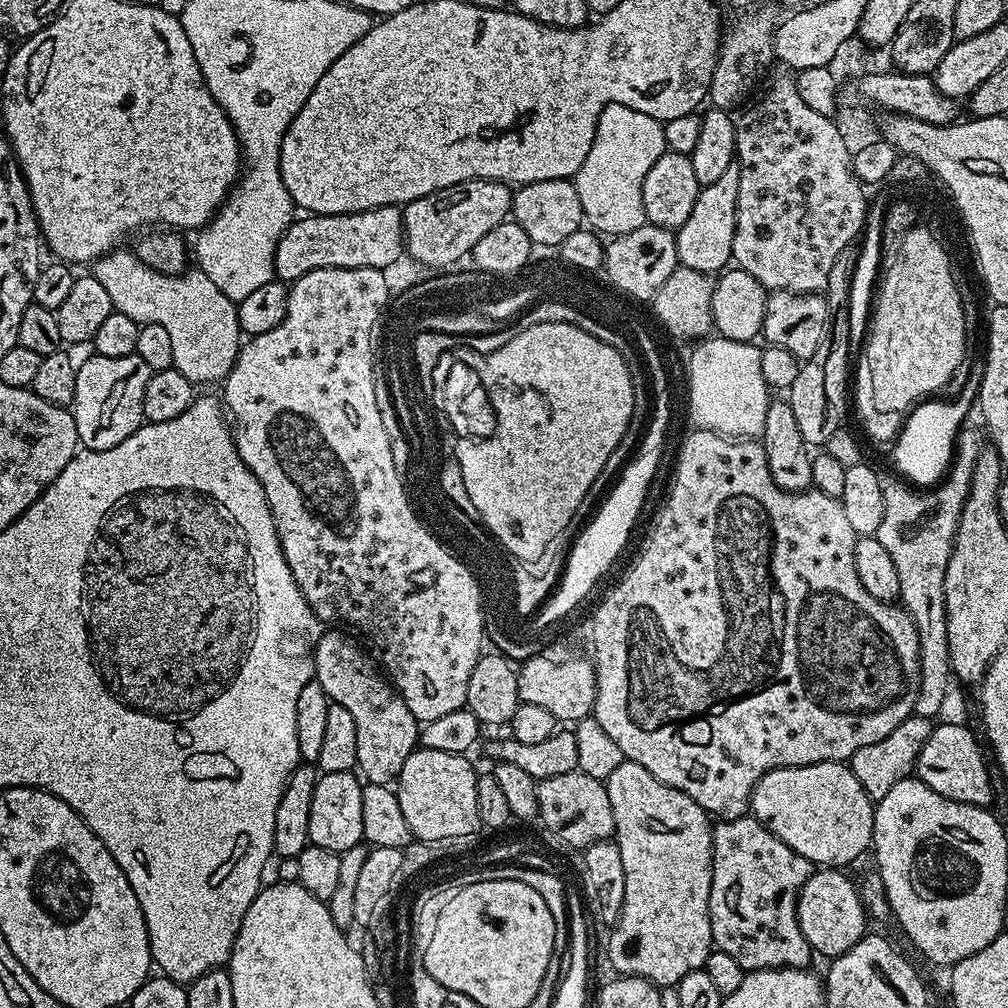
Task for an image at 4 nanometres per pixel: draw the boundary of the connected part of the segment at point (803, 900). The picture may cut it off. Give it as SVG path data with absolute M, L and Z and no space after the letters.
M824 868L813 871L802 886L800 897L796 899L798 926L812 947L813 953L820 952L827 958L835 958L846 954L856 943L866 935L869 917L864 911L864 903L860 900L859 887L843 871L834 868Z

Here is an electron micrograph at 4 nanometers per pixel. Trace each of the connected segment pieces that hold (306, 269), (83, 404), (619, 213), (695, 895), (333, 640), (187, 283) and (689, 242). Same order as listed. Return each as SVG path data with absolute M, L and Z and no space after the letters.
M382 206L371 208L365 212L351 212L350 214L334 214L333 216L317 216L304 214L293 219L292 225L282 234L276 247L275 275L281 281L291 282L310 274L310 270L323 268L379 268L388 270L388 267L399 258L405 247L404 221L402 212L396 206Z
M89 355L85 364L76 370L76 385L70 411L76 427L76 439L87 451L101 452L126 442L145 423L142 398L146 394L146 382L150 382L152 371L142 358L136 355L122 358L106 358Z
M619 106L611 112L598 118L590 154L586 154L586 162L582 162L574 177L587 227L608 238L630 234L630 230L638 230L638 226L646 223L642 182L646 182L650 166L666 150L661 121Z
M624 760L616 770L607 778L606 787L610 794L610 806L614 810L614 826L616 827L614 839L622 854L622 870L626 870L626 898L620 911L620 917L616 923L611 925L608 936L608 960L617 969L621 976L641 976L646 978L651 984L657 986L675 986L680 980L691 972L698 972L703 969L704 963L708 960L708 955L714 951L712 943L712 927L710 926L710 882L712 881L712 830L713 821L709 812L694 798L682 794L682 790L674 790L670 786L663 784L650 770L638 766L633 760Z
M324 631L328 632L319 633L311 653L314 678L322 690L326 690L332 703L346 706L346 710L350 710L354 717L354 726L358 729L356 768L359 775L370 784L391 785L399 776L406 758L410 758L410 754L416 751L421 725L414 714L410 714L406 702L386 679L377 661L371 655L368 657L347 636L347 631Z
M113 250L90 268L90 275L98 278L106 294L110 294L113 309L126 314L126 318L134 318L136 324L163 326L170 334L174 349L172 367L186 374L193 385L223 381L236 364L242 347L240 319L234 301L226 298L204 272L188 270L178 276L167 276L142 263L135 251L124 251Z
M733 162L730 166L726 166L726 171L722 173L722 178L718 178L718 182L701 187L694 202L694 210L690 210L690 218L686 218L681 228L675 229L680 268L719 274L729 267L733 259L739 174L740 168L736 162Z

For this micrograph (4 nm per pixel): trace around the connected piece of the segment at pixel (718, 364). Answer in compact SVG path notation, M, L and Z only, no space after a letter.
M716 334L704 338L695 345L688 360L688 416L697 429L717 432L720 436L755 440L763 437L766 426L766 410L770 403L770 389L762 378L761 349L746 340L727 340Z

